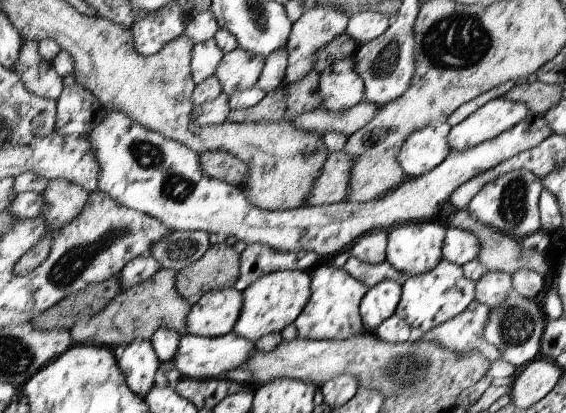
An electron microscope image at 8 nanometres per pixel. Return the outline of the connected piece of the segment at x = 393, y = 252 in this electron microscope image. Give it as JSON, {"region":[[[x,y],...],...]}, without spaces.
{"region":[[[438,220],[429,221],[411,221],[396,225],[388,230],[386,260],[390,266],[393,266],[398,272],[404,275],[404,278],[427,273],[434,270],[437,264],[440,264],[442,258],[442,245],[446,234],[447,226],[441,225]]]}

